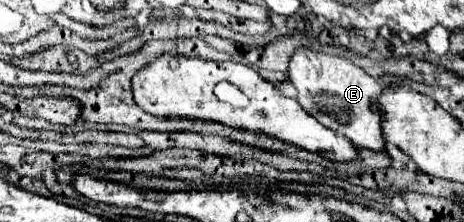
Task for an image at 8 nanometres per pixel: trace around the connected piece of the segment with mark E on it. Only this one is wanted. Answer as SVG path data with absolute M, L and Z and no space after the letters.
M295 49L289 57L287 81L295 87L297 103L333 133L347 137L353 145L379 151L385 141L381 137L381 117L375 109L375 97L381 85L361 67L343 55L329 55L315 49Z

